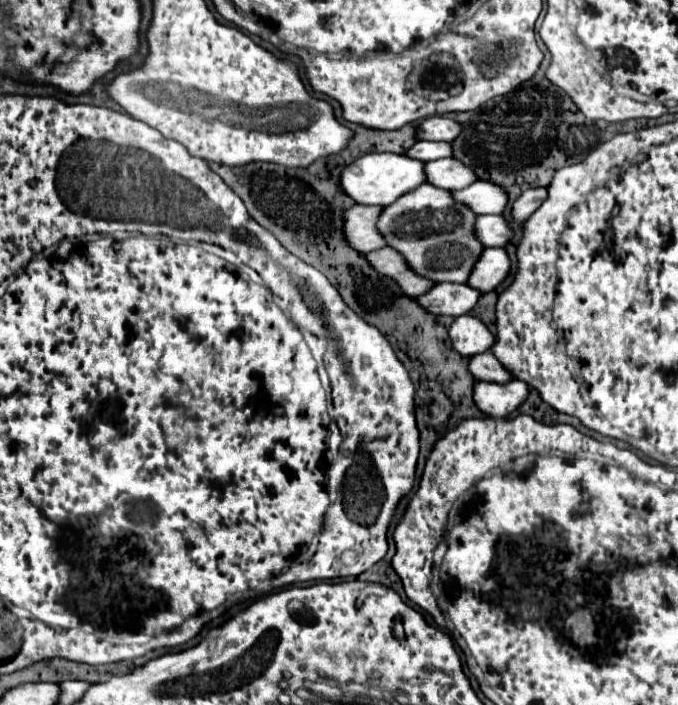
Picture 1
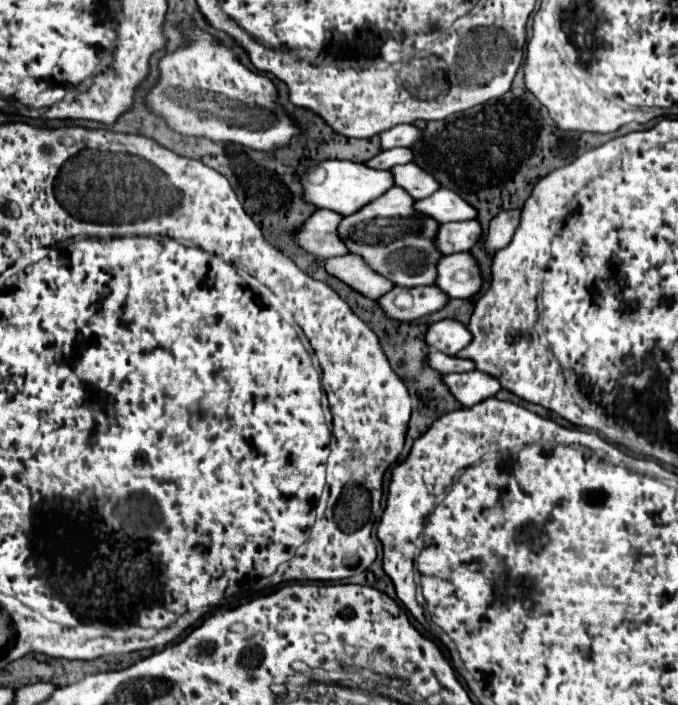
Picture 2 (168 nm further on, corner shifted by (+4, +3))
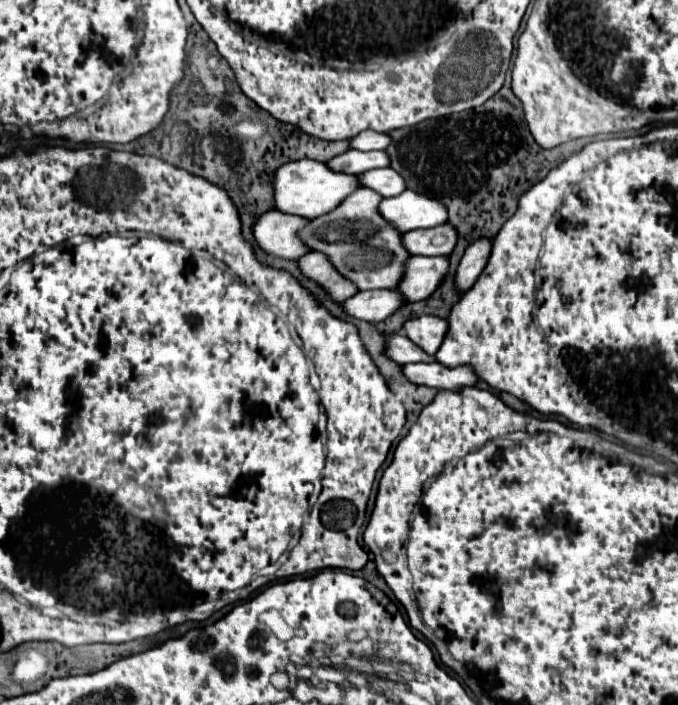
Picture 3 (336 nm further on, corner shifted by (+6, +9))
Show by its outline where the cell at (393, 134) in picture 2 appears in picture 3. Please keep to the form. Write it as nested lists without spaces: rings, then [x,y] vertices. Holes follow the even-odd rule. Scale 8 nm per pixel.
[[[367,130],[367,132],[361,132],[353,138],[349,138],[349,148],[351,150],[385,150],[389,146],[389,136],[387,134],[379,134],[379,132],[373,132],[373,130]]]

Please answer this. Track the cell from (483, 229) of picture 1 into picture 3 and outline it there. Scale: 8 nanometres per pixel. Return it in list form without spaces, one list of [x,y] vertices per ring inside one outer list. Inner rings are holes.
[[[451,224],[411,230],[401,236],[401,244],[409,256],[449,256],[457,244],[457,232]]]

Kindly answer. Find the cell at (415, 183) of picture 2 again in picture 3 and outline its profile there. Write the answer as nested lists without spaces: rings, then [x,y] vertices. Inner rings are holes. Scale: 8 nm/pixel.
[[[379,168],[379,170],[369,170],[365,174],[359,174],[357,180],[361,182],[361,188],[369,188],[383,198],[397,196],[405,190],[405,180],[393,170],[393,168]]]

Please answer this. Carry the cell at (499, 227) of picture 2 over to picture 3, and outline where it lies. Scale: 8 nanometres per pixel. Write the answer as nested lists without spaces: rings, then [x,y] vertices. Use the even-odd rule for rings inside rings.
[[[481,238],[477,242],[473,242],[473,246],[469,246],[457,266],[457,272],[455,272],[455,290],[459,294],[465,294],[479,278],[487,258],[491,254],[491,240],[487,242],[487,238]]]

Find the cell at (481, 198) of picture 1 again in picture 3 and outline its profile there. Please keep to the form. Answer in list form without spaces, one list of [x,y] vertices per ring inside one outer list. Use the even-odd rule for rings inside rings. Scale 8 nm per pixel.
[[[405,190],[393,198],[385,198],[379,202],[377,212],[401,234],[447,222],[447,208],[439,200],[431,200],[411,190]]]

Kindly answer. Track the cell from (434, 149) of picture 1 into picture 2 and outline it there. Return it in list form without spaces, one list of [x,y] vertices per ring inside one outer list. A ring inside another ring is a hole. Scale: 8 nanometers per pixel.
[[[391,148],[391,150],[383,150],[381,154],[377,154],[373,160],[369,160],[367,164],[371,168],[379,168],[379,170],[391,170],[393,166],[399,164],[407,164],[415,158],[415,152],[411,152],[411,148]]]

